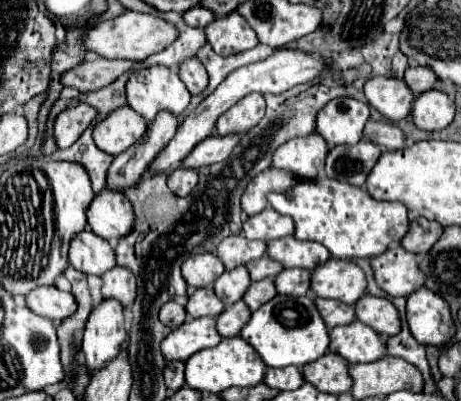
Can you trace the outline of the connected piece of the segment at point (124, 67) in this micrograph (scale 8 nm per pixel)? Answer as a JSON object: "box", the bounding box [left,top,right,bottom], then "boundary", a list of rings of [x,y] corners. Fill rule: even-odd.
{"box":[61,57,133,91],"boundary":[[[89,57],[75,69],[63,73],[61,83],[65,87],[75,87],[79,91],[97,91],[101,87],[107,87],[117,77],[121,77],[125,71],[133,69],[133,61],[113,61],[103,57]]]}

